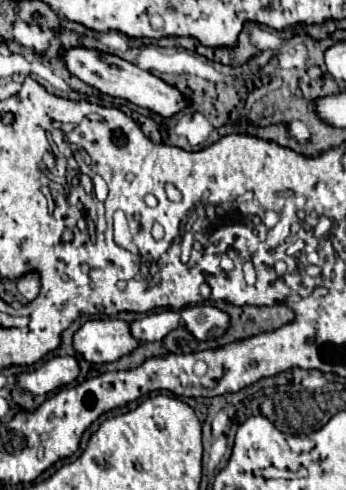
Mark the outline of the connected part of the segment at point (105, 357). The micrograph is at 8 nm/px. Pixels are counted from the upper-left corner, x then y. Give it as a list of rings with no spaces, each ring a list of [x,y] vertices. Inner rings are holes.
[[[87,320],[73,334],[75,352],[87,362],[115,362],[137,348],[137,340],[129,334],[123,320]]]

